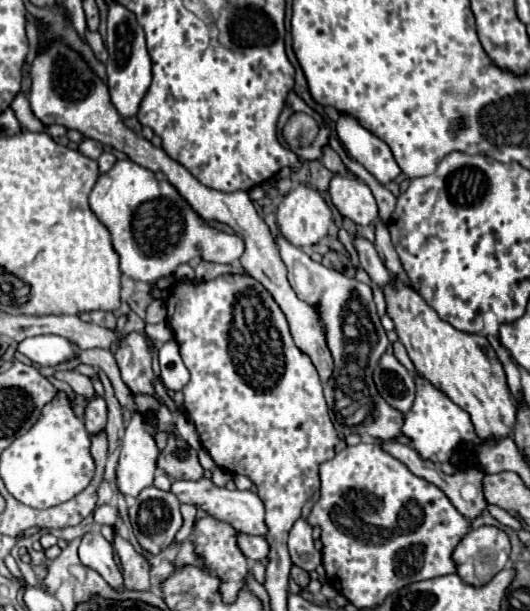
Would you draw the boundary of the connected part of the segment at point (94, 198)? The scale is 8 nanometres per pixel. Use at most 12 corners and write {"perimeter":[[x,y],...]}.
{"perimeter":[[117,160],[88,199],[121,272],[155,286],[239,260],[167,180]]}

